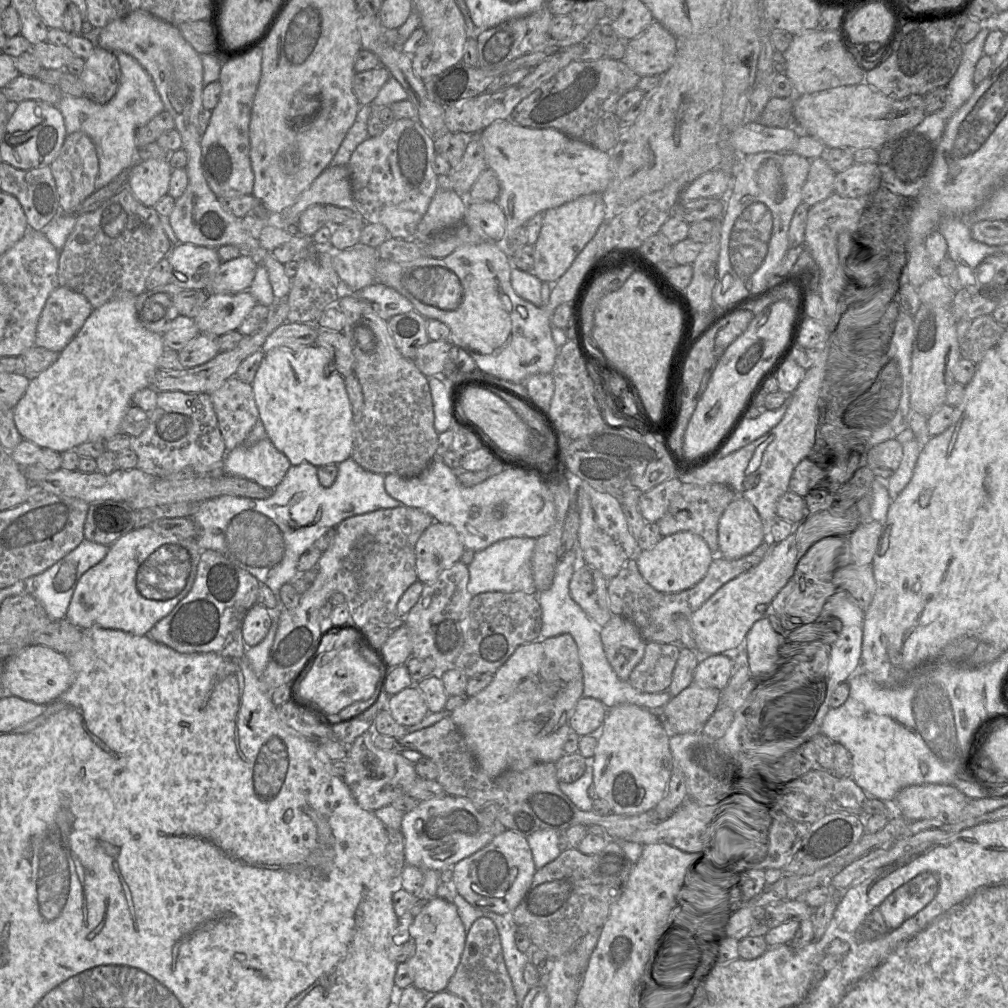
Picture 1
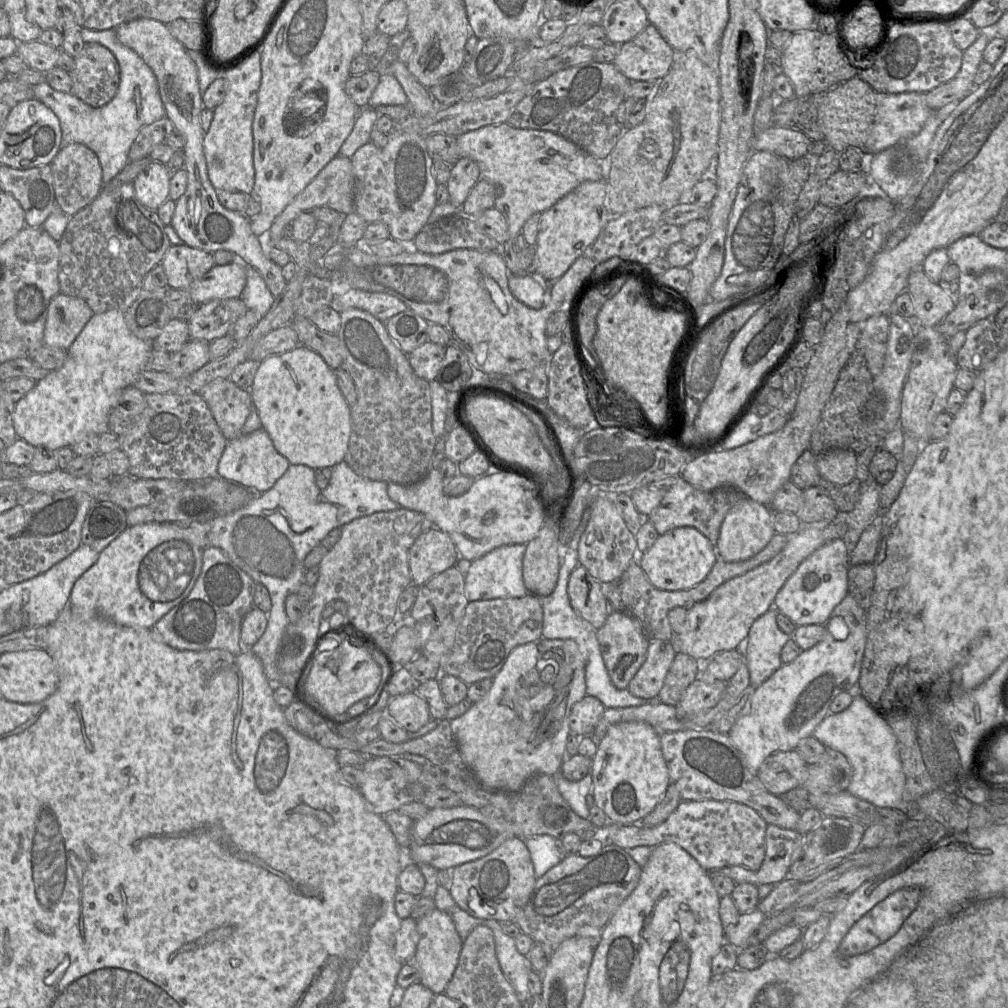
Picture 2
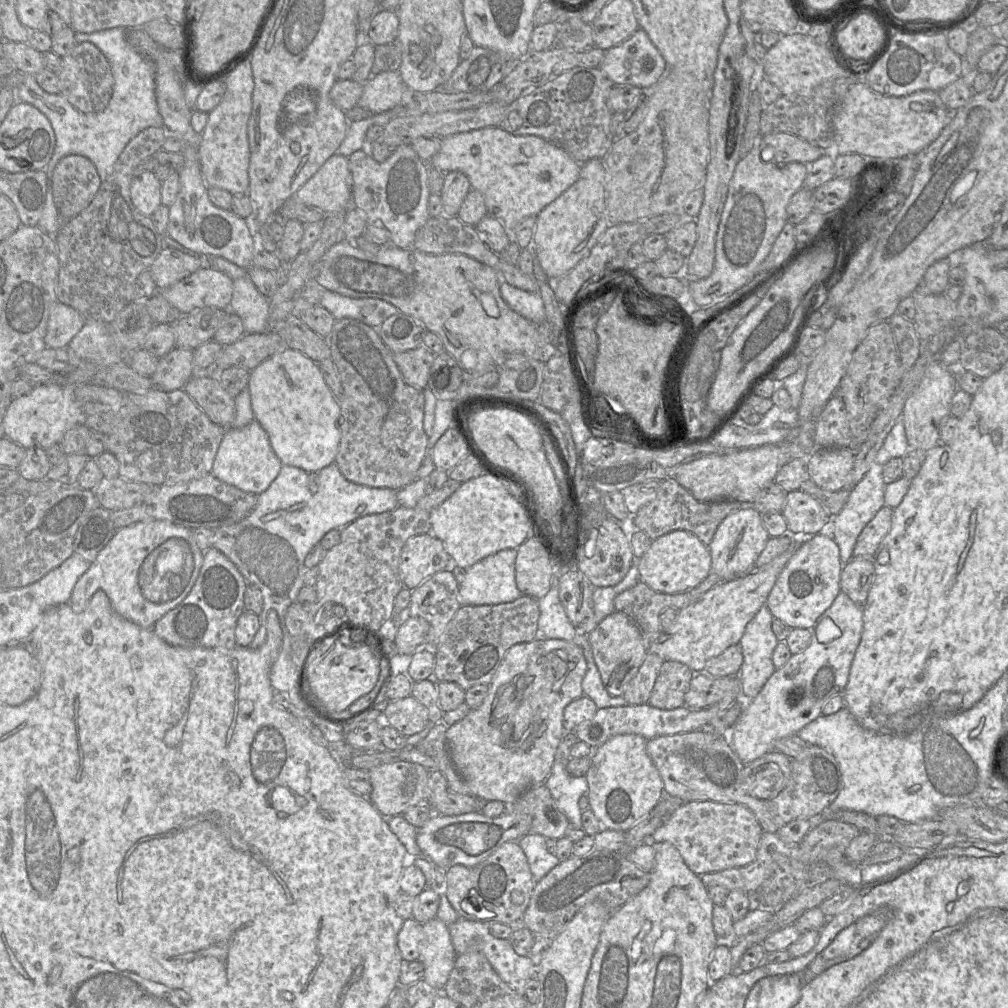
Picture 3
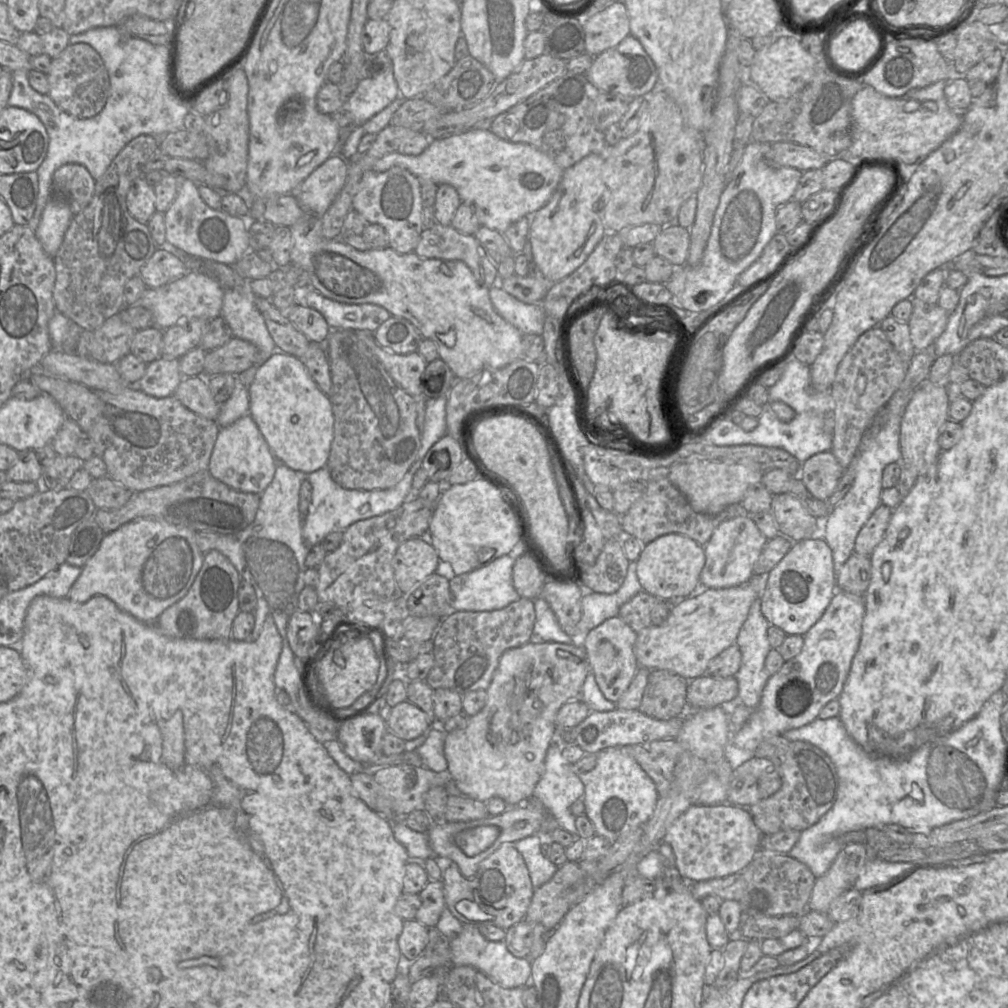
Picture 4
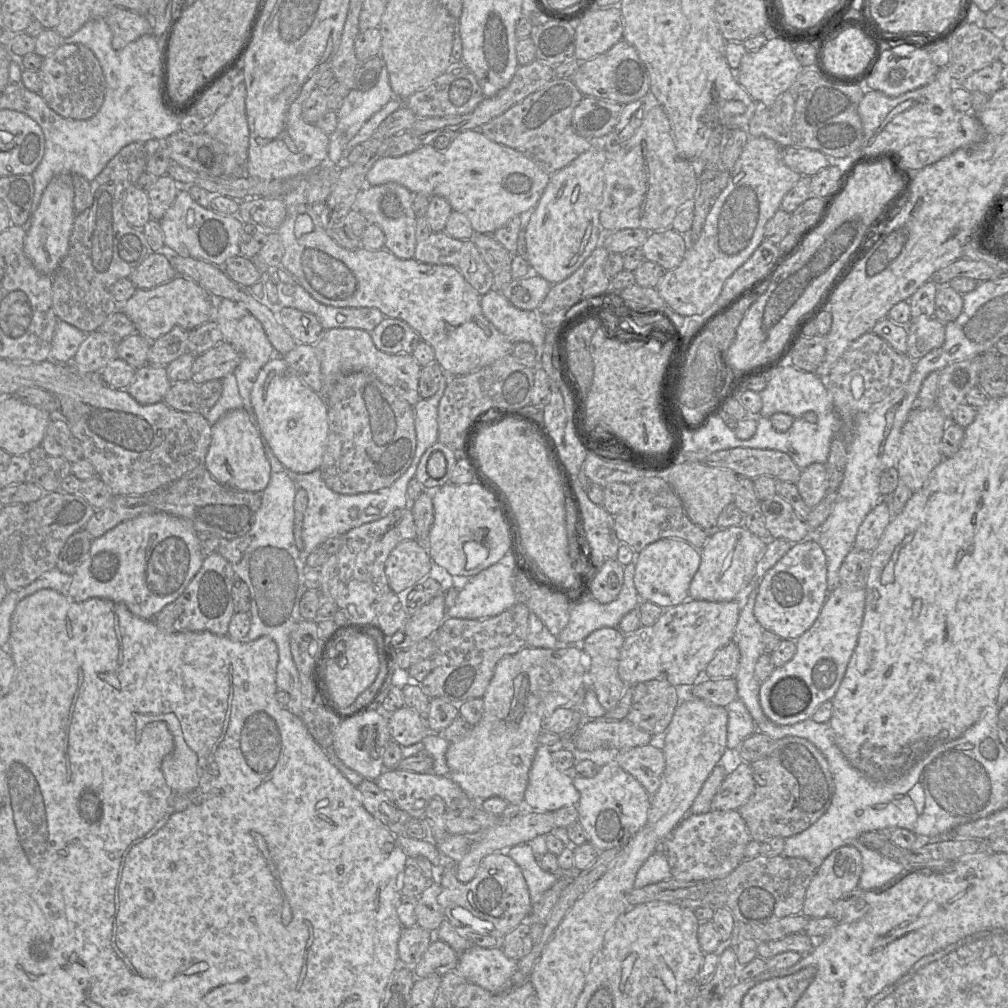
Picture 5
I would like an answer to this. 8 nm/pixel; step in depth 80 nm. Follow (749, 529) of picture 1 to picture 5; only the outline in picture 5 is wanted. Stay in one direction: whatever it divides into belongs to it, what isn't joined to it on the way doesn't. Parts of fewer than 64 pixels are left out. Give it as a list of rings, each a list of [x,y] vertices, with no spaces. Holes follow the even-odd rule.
[[[743,525],[714,530],[700,550],[701,563],[689,587],[689,599],[710,602],[734,601],[739,592],[755,580],[756,567],[763,557],[767,541]]]

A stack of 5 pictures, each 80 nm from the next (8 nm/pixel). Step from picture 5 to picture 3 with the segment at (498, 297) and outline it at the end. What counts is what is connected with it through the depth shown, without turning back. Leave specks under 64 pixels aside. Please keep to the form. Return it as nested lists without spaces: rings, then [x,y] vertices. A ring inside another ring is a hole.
[[[505,281],[501,282],[499,289],[502,298],[513,311],[536,325],[545,321],[544,303],[539,292],[524,291]]]

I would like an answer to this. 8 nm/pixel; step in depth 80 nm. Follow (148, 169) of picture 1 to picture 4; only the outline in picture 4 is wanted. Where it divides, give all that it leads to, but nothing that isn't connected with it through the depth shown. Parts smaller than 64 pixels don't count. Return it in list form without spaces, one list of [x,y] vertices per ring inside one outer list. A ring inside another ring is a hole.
[[[143,176],[136,178],[126,196],[126,206],[131,216],[138,222],[147,224],[156,212],[155,201],[154,187]]]

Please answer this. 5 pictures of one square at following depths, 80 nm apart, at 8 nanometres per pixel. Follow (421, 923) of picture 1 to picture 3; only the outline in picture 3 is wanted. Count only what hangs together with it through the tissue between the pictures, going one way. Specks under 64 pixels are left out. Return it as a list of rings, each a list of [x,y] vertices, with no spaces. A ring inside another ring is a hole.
[[[437,917],[425,922],[418,958],[425,967],[424,981],[442,991],[456,957],[448,925]]]

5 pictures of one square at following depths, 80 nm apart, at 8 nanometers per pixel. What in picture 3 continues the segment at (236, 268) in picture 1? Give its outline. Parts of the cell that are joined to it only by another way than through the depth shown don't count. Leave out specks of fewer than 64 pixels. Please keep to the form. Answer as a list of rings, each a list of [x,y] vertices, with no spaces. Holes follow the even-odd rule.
[[[212,267],[200,268],[169,288],[159,290],[183,315],[196,309],[229,309],[234,281]]]

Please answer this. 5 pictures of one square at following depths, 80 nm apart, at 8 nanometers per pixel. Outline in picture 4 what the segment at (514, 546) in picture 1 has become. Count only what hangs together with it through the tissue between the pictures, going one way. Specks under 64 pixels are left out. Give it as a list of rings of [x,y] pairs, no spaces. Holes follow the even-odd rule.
[[[508,554],[466,574],[460,592],[452,598],[453,611],[493,611],[517,601],[520,596],[512,584],[512,569],[516,559]]]

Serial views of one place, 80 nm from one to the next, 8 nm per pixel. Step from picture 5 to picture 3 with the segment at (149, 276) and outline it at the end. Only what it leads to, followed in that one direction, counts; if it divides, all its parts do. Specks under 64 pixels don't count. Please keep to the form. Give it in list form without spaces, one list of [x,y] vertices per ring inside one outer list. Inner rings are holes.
[[[165,247],[150,266],[149,271],[158,290],[163,290],[200,268],[211,267],[208,257],[210,256],[187,254],[175,248]],[[201,257],[204,257],[204,259],[201,259]]]

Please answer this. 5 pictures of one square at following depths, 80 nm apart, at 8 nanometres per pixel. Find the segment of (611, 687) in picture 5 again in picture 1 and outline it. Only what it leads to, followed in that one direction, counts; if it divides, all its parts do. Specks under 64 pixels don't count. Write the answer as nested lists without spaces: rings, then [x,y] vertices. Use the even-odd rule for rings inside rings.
[[[614,614],[601,628],[600,636],[613,670],[621,680],[628,680],[631,671],[644,655],[647,641],[635,623]]]

